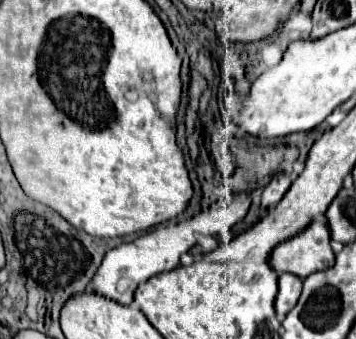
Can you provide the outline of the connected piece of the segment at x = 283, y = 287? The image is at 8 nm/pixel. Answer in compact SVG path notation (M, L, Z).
M280 274L278 278L278 298L276 298L276 314L282 320L298 302L302 294L302 278L296 274Z

